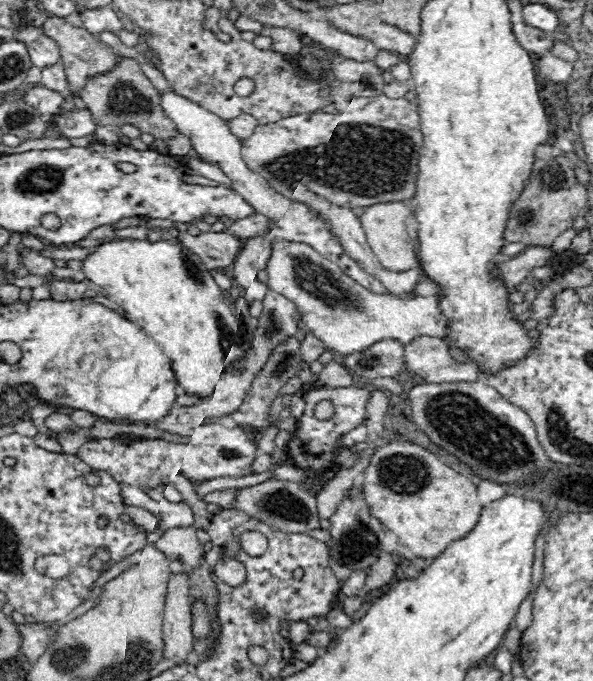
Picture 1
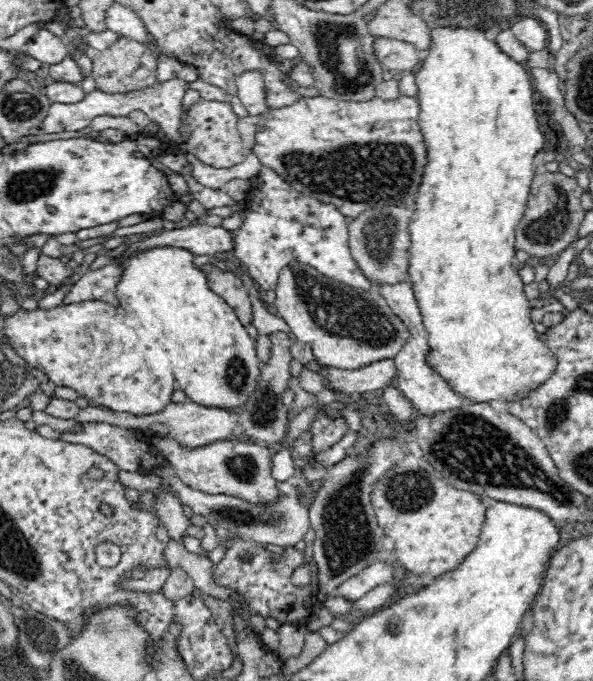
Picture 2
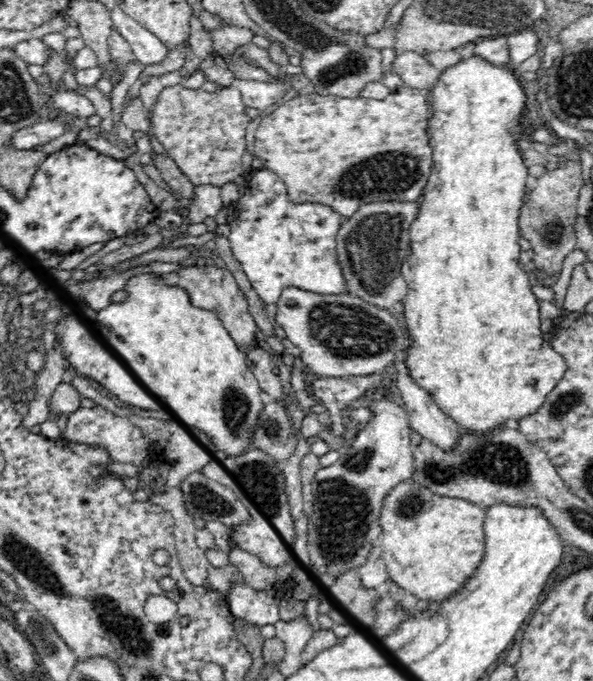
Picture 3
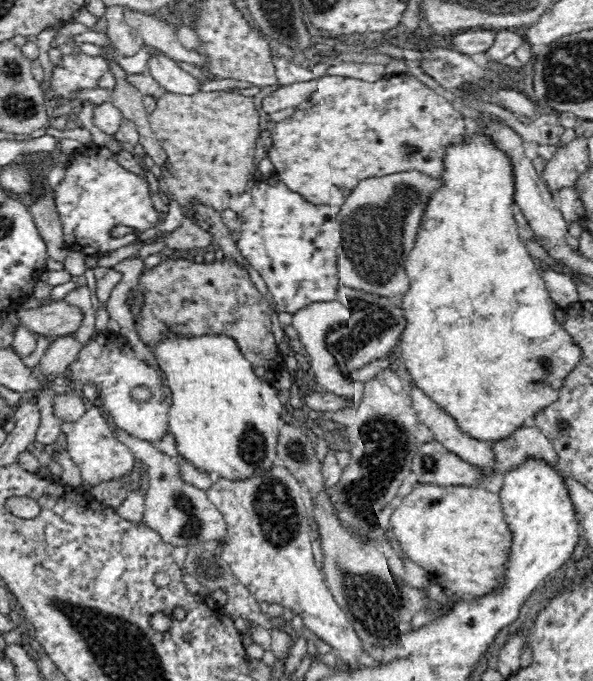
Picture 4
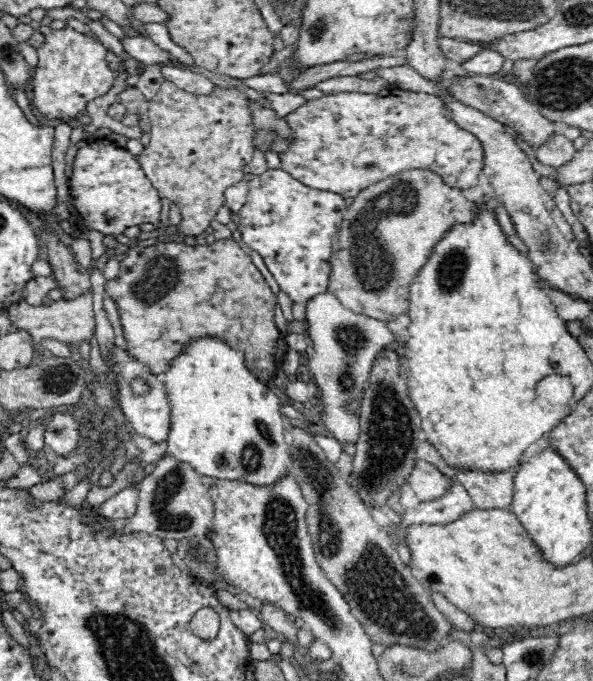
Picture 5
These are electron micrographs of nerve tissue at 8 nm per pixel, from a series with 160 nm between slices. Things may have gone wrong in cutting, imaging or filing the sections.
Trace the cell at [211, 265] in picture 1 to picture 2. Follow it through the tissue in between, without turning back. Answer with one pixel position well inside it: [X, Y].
[211, 240]

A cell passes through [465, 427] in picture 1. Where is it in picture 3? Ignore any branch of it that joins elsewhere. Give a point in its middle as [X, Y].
[504, 467]

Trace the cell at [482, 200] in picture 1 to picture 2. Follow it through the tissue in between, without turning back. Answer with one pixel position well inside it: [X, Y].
[477, 114]

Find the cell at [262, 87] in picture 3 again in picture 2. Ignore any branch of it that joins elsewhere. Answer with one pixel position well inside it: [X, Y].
[250, 84]

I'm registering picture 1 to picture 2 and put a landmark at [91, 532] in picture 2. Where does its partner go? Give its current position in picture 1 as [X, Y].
[87, 542]

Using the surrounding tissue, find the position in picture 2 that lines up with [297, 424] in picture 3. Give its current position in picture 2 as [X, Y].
[302, 419]

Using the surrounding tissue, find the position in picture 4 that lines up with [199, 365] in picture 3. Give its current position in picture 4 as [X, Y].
[210, 368]

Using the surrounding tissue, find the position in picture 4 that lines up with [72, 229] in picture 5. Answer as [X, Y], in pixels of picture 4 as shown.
[74, 241]

